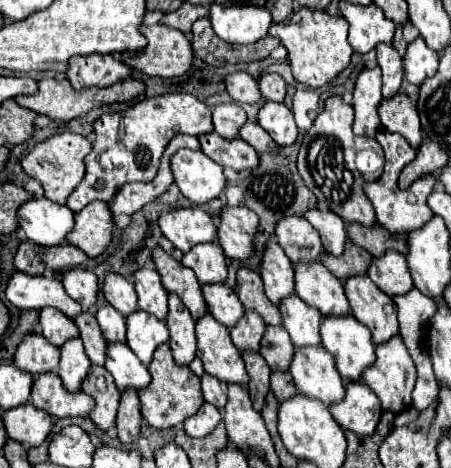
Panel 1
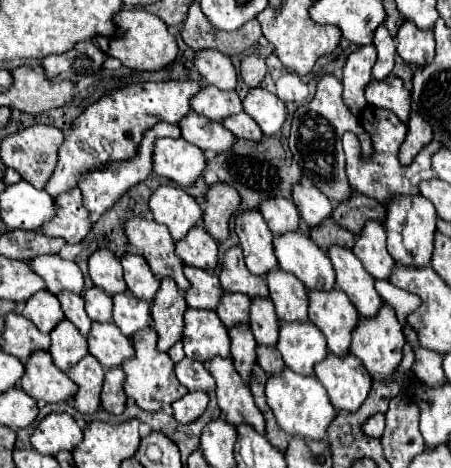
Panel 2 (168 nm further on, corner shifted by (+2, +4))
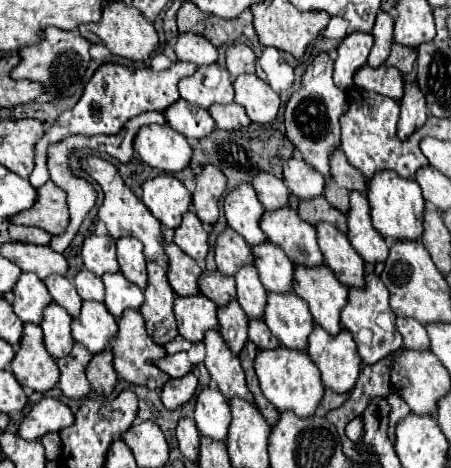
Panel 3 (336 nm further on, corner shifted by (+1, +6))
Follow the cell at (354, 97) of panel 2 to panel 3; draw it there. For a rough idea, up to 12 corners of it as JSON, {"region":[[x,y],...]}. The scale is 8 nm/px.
{"region":[[359,30],[339,42],[333,80],[341,90],[367,62],[373,36]]}

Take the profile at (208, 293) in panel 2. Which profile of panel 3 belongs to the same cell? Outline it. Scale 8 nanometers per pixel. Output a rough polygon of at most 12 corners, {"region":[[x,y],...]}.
{"region":[[163,240],[167,280],[177,296],[199,294],[199,264]]}

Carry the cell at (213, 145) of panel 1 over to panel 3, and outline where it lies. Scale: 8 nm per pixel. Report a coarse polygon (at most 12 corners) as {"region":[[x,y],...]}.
{"region":[[177,100],[163,112],[167,124],[185,138],[213,132],[205,108]]}

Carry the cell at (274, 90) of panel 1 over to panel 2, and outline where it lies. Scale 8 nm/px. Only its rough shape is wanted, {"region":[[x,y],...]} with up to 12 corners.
{"region":[[244,56],[240,76],[258,88],[268,74],[258,56]]}

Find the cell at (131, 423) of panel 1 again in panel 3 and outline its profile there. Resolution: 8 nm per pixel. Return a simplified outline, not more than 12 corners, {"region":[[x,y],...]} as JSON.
{"region":[[109,348],[93,354],[85,372],[97,394],[117,382]]}

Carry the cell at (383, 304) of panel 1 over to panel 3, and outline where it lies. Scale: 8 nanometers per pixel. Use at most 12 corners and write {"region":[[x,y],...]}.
{"region":[[331,222],[315,228],[325,264],[345,286],[365,284],[363,258]]}

